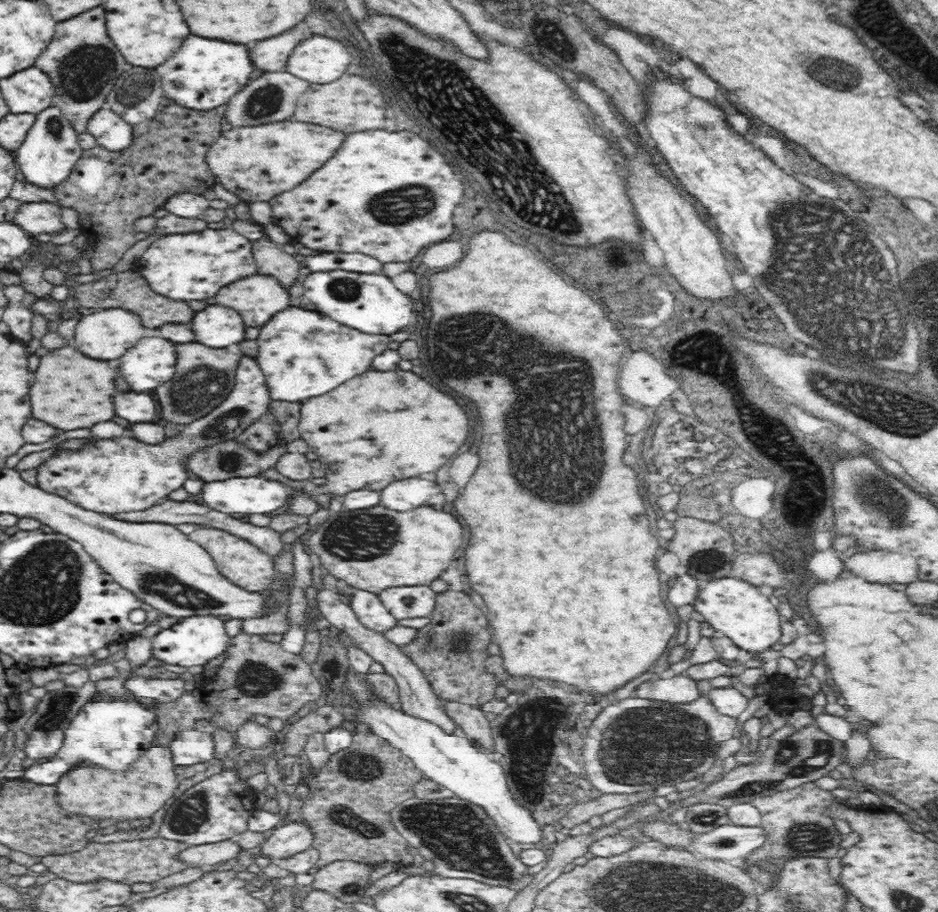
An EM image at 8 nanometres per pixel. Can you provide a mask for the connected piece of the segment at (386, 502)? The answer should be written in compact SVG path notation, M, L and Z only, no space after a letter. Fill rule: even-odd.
M408 478L400 482L392 482L388 488L384 488L380 506L398 510L398 512L408 512L418 506L424 506L432 494L438 494L442 486L438 486L432 480L424 478Z

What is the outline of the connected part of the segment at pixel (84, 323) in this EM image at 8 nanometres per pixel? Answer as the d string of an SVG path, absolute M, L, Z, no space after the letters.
M124 308L102 309L100 312L94 312L83 315L76 325L73 341L80 352L84 352L90 358L96 360L116 360L126 354L128 348L132 348L140 338L150 336L152 330L144 328L140 318Z

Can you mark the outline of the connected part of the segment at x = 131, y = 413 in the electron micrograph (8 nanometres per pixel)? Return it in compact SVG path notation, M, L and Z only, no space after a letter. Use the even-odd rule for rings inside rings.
M118 392L114 400L116 414L129 423L156 422L156 404L146 392Z

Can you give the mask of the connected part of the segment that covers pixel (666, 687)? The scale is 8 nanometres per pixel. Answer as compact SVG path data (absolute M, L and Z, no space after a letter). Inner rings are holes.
M686 674L675 675L667 679L655 677L640 684L635 693L638 698L646 698L646 700L688 704L688 702L692 702L702 696L696 683Z

